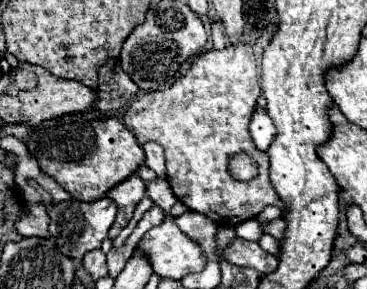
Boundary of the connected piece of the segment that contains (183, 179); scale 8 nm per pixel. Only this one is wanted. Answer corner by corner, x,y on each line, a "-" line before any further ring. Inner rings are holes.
238,41
238,43
224,47
222,51
210,49
210,51
204,51
202,55
194,57
188,73
182,75
170,89
144,93
144,95
136,97
132,101
132,105
126,109
126,127
132,129
138,143
142,145
146,141
156,141
164,147
168,183
170,183
174,195
188,209
210,217
220,227
234,227
242,221
248,221
252,217
256,217
266,205
278,207
282,211
282,217
286,211
284,209
286,205
280,201
280,197
276,195
276,191
272,189
272,183
270,183
268,155
256,149
256,145
250,137
250,131
248,131
248,123
250,123
250,117
256,109
256,101
260,95
262,95
262,91
260,91
260,77
258,77
258,63
256,63
254,49
246,41
-
234,153
248,153
258,163
260,173
256,179
244,183
244,181
236,181
230,177
228,159

